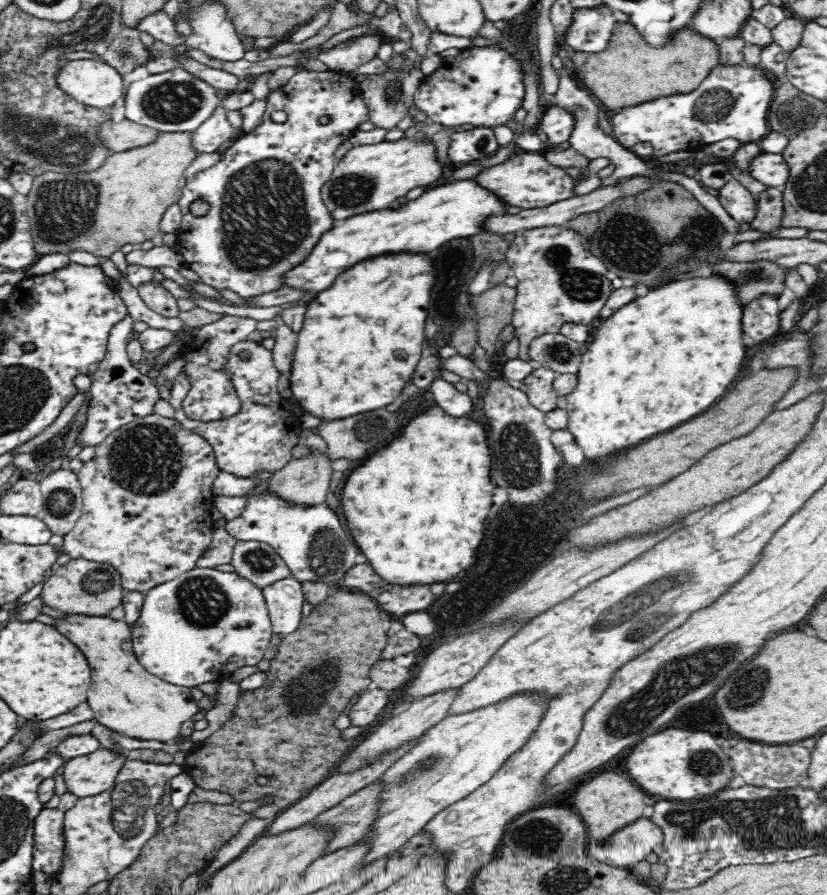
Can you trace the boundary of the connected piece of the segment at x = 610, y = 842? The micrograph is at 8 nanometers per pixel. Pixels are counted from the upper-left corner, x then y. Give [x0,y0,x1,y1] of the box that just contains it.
[587,818,663,868]

